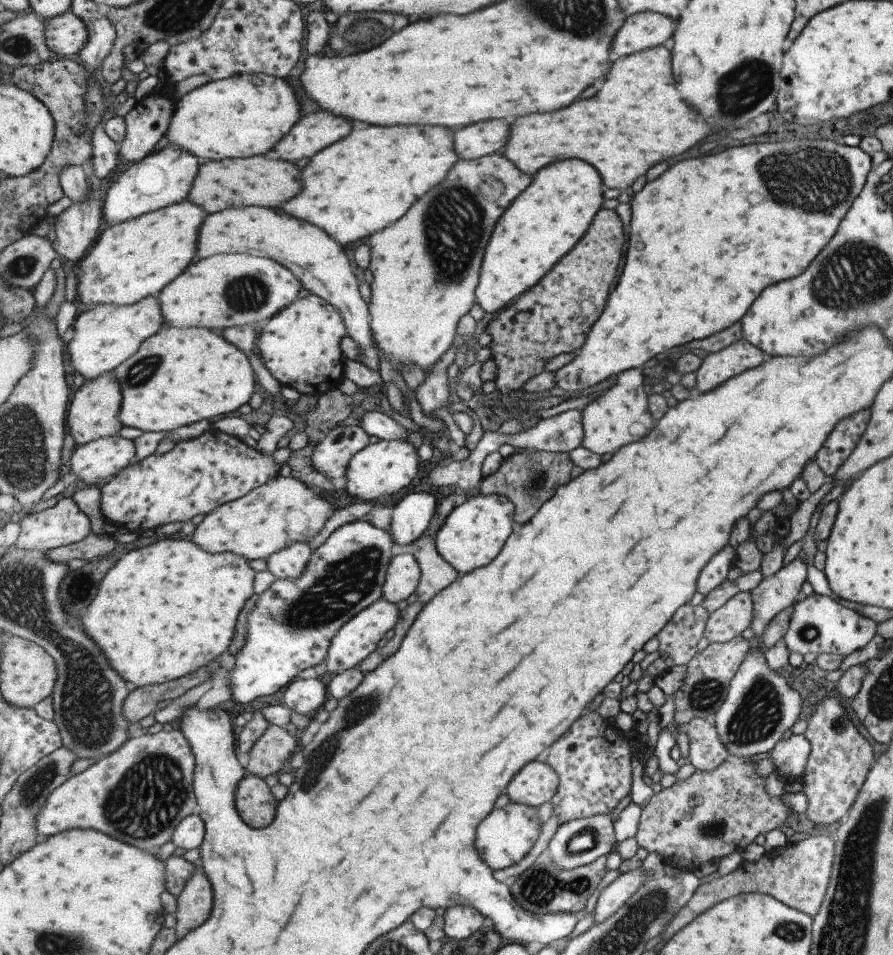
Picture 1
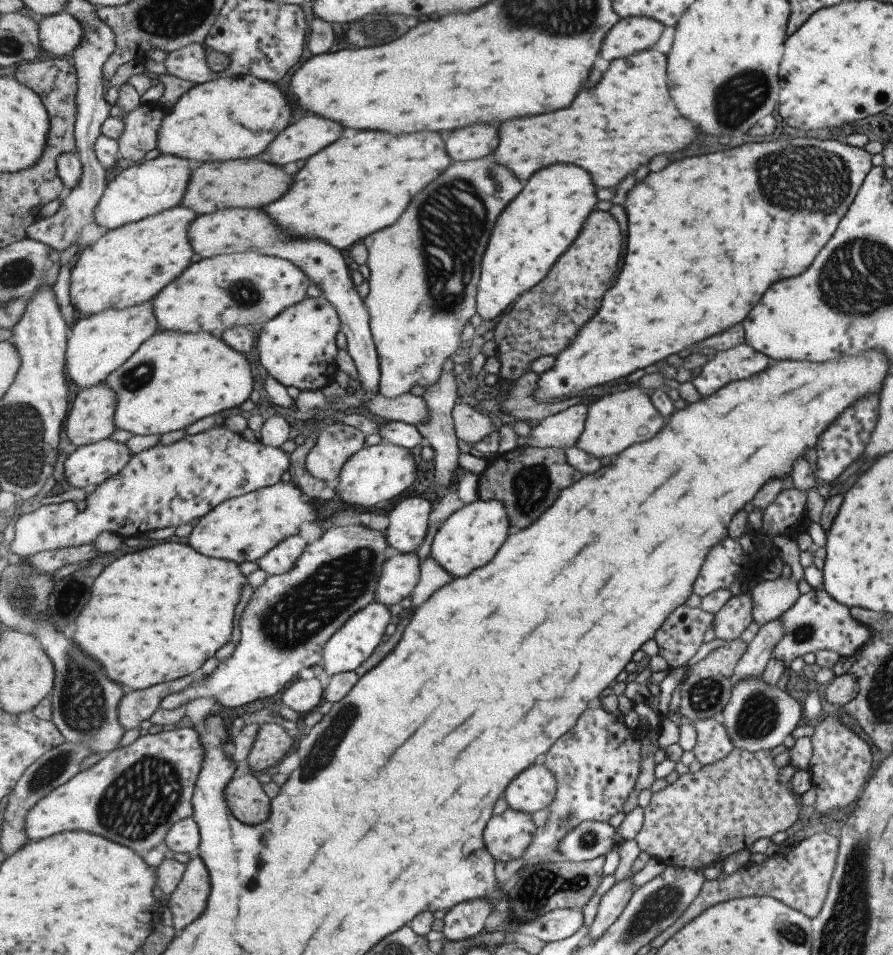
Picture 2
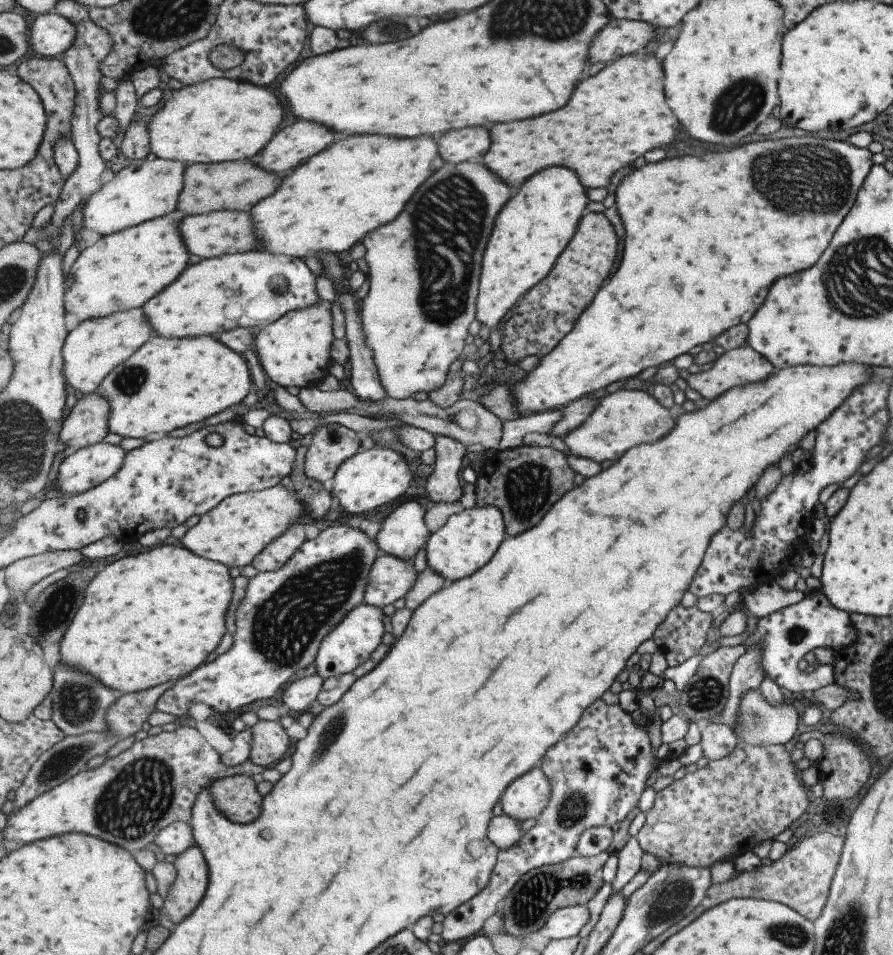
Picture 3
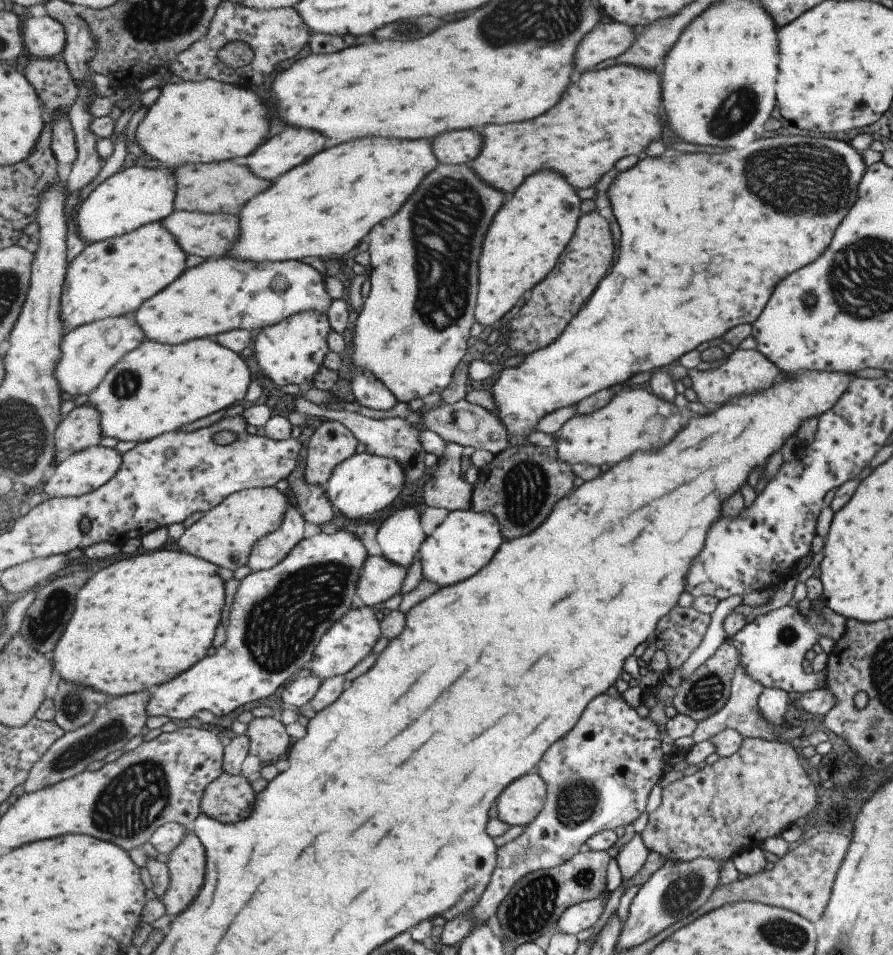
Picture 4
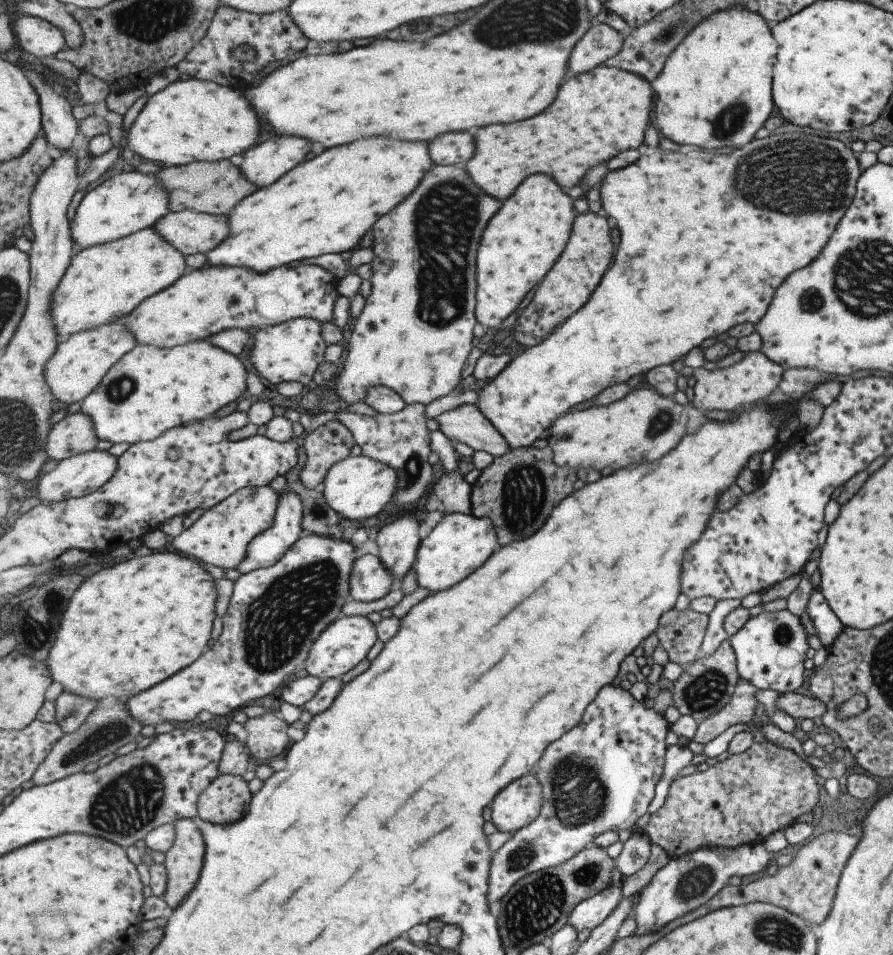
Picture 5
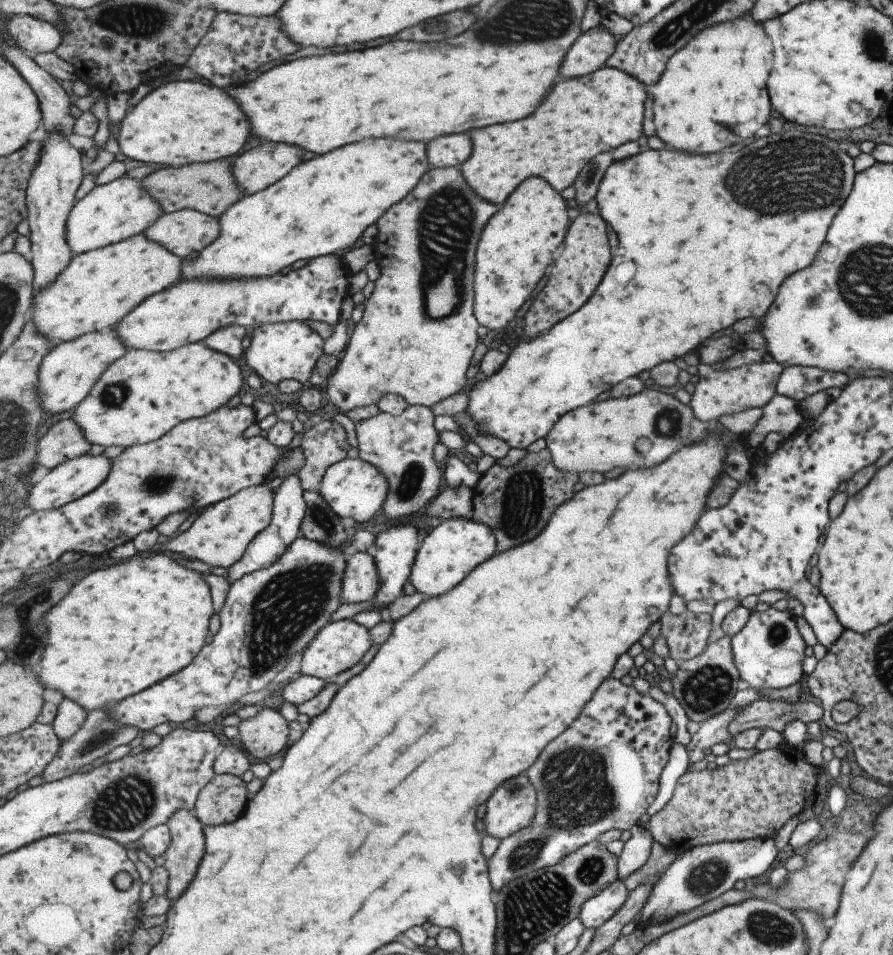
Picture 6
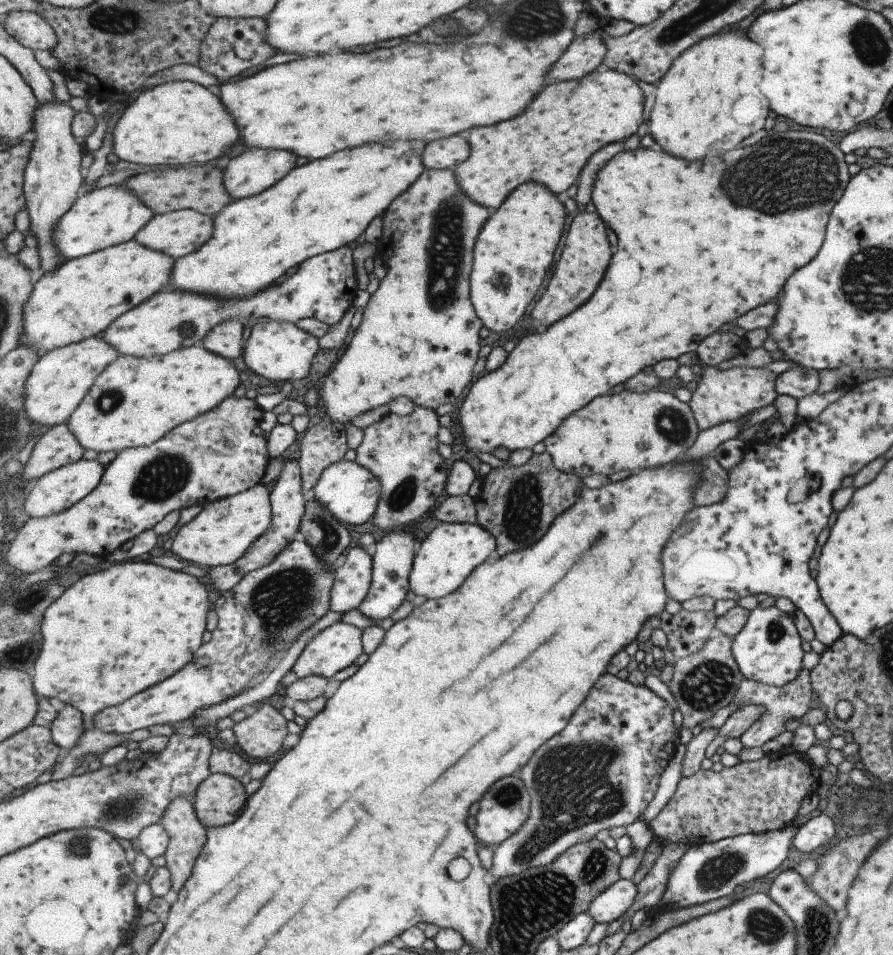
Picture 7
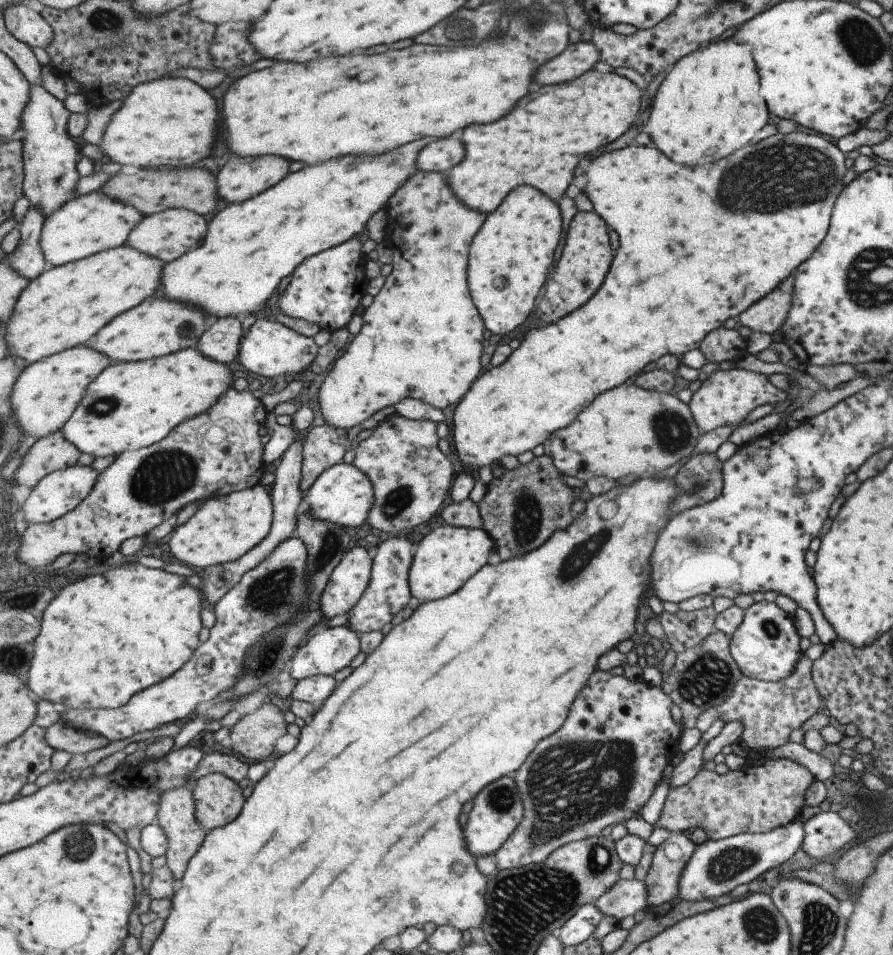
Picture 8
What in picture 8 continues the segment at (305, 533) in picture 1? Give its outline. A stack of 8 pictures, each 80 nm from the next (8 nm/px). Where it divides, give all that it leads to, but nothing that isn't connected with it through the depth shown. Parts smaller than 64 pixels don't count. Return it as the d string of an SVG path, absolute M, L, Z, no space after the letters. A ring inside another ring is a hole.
M258 484L244 491L216 496L207 500L184 525L181 525L173 532L169 545L176 561L193 566L193 568L206 570L215 565L239 560L253 547L257 547L269 536L274 524L274 500L269 489L270 487Z

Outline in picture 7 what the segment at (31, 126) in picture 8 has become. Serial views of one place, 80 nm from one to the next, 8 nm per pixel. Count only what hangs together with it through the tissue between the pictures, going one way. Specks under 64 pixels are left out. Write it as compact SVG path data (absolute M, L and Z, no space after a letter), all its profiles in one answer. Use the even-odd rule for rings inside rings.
M69 102L47 103L40 106L36 113L34 131L36 139L30 164L26 168L26 206L31 219L32 234L38 242L38 253L44 274L52 273L66 262L62 250L56 245L54 234L59 221L74 204L78 202L81 186L85 182L82 158L86 151L83 145L77 144L72 123L78 112Z

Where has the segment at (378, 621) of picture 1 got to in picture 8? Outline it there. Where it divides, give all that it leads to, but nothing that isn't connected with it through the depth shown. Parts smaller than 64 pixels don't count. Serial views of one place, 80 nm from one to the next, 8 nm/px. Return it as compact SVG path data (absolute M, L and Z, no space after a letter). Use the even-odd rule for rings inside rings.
M347 625L327 627L316 632L307 642L302 644L291 660L287 676L291 676L297 681L315 675L335 676L340 670L347 668L361 651L361 634L356 630Z

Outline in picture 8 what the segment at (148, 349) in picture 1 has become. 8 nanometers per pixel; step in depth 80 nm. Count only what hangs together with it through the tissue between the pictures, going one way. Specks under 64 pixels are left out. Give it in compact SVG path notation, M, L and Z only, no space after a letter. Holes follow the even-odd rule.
M198 348L137 362L113 362L87 387L82 402L62 428L63 434L81 452L93 455L94 458L118 457L123 451L151 446L166 439L182 422L209 411L231 390L234 375L230 365L205 356Z

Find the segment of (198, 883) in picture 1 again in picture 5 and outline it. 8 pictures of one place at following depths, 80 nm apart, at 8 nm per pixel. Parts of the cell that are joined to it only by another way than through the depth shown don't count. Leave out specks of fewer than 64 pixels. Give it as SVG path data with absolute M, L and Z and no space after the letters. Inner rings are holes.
M181 819L176 823L174 847L165 854L168 887L163 899L171 908L181 906L195 890L205 862L205 839L197 820Z

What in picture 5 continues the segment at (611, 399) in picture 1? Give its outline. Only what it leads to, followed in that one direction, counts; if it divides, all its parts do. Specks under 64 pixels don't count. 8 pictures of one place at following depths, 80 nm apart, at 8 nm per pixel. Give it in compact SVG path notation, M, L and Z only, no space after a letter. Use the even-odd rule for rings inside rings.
M633 390L624 399L607 406L583 406L581 410L560 416L547 433L548 444L554 450L554 461L562 467L625 468L639 460L657 460L669 452L685 434L684 406L653 390Z

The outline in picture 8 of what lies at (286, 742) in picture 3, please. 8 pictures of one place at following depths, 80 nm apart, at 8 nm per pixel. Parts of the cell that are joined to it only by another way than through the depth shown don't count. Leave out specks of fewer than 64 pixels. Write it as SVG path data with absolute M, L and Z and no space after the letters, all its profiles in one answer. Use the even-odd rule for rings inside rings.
M266 700L256 711L243 716L239 722L230 728L232 748L234 752L249 758L249 760L268 762L269 758L275 758L278 740L287 734L287 724L285 712L281 712L275 704Z

